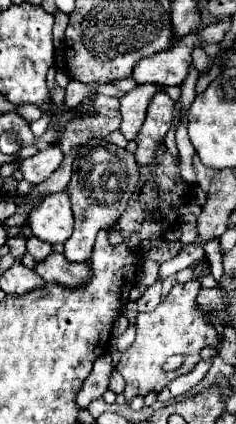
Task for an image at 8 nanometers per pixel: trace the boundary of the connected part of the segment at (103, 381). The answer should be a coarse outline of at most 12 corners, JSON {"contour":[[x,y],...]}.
{"contour":[[112,357],[96,359],[92,373],[76,395],[78,407],[88,407],[104,395],[110,383]]}

